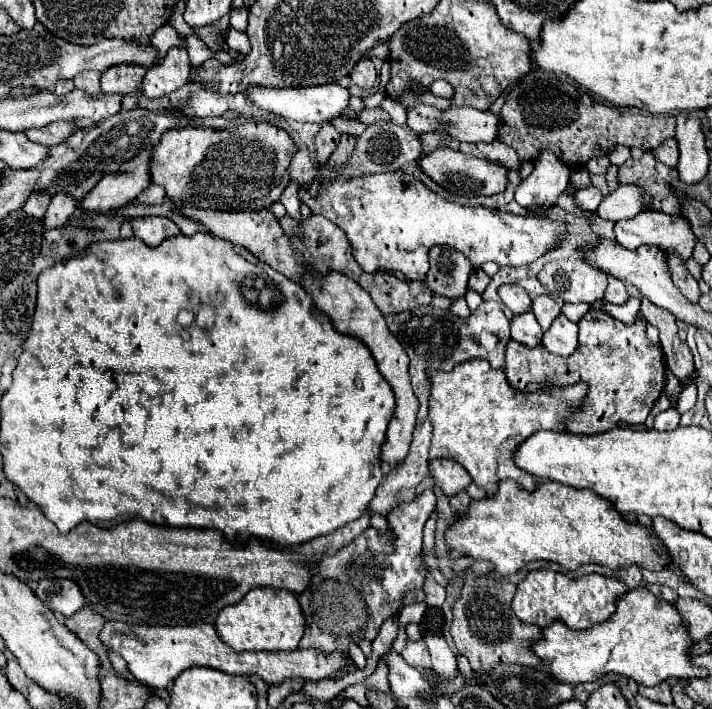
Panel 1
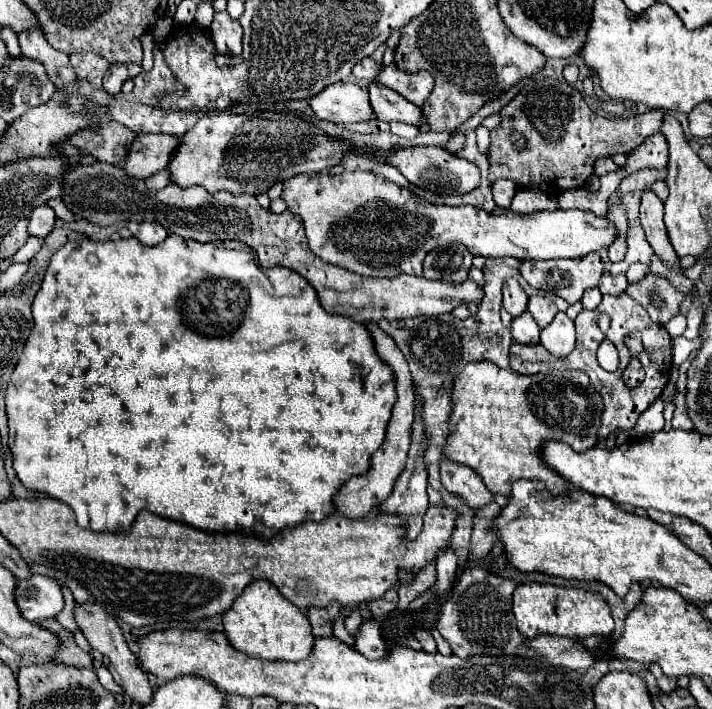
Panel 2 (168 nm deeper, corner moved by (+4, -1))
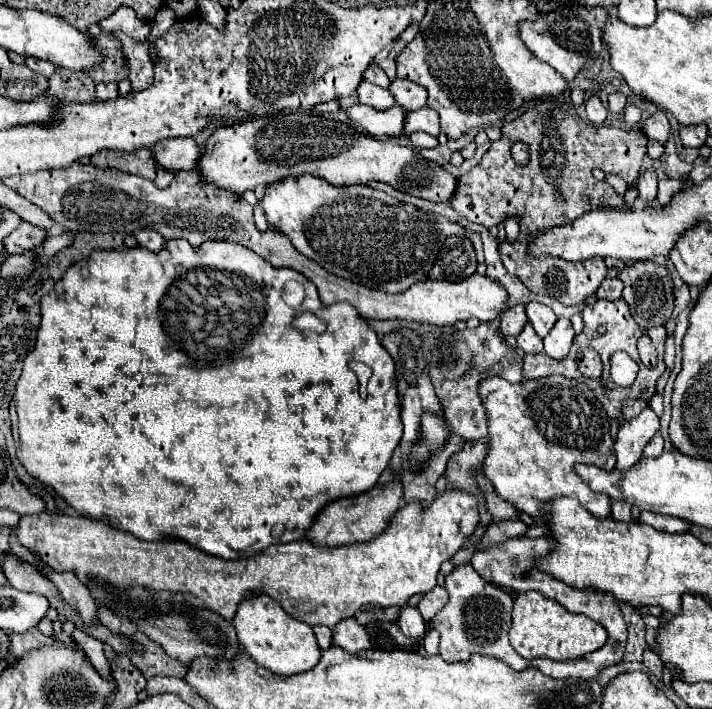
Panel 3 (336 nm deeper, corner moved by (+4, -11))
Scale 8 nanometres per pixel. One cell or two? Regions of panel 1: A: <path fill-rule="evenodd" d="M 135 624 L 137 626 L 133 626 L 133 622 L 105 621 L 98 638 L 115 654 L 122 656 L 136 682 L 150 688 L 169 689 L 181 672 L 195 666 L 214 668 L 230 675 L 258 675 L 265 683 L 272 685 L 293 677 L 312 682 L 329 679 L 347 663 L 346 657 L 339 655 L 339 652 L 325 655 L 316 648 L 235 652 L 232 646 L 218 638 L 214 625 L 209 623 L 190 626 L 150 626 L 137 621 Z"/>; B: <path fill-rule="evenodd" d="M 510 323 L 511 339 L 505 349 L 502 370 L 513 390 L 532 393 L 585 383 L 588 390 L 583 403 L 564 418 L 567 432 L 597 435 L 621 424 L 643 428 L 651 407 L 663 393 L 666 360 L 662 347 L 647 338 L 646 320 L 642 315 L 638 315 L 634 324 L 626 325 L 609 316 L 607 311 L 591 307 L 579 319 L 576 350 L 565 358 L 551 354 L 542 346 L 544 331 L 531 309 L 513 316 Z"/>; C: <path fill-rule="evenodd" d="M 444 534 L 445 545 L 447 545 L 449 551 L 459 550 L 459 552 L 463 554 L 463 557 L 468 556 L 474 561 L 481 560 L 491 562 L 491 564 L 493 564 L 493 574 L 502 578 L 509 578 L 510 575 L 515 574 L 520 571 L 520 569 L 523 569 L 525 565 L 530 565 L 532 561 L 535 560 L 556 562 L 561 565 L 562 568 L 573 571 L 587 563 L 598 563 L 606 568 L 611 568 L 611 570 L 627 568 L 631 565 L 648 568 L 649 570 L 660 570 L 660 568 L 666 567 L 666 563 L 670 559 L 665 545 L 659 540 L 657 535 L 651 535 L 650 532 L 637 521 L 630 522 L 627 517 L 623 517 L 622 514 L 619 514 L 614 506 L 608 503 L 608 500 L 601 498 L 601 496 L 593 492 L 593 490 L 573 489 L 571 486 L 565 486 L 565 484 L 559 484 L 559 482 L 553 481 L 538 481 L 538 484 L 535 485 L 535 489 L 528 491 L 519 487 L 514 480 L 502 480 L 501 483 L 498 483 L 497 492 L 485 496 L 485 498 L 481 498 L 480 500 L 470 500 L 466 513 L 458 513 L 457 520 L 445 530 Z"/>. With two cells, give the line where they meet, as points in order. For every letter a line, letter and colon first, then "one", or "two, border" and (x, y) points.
A: one
B: two, border (511, 339), (528, 347), (541, 345)
C: one

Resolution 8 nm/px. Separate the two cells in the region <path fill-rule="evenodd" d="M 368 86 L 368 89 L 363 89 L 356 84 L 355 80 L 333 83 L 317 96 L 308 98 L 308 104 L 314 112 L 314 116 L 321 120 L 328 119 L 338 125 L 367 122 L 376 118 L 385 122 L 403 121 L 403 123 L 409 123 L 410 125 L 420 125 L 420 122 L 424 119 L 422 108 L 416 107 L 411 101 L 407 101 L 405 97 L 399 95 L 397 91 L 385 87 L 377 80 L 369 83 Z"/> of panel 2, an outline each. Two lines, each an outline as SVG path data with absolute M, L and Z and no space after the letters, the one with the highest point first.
M355 80L328 85L328 88L321 91L317 96L308 98L308 102L312 112L314 112L314 116L321 120L328 119L338 125L361 123L376 119L373 108L370 105L368 89L359 87Z
M377 80L369 83L368 86L370 105L377 119L385 122L403 121L410 125L420 125L424 119L422 108L416 107L411 101L407 101L405 97L399 95L397 91L385 87Z

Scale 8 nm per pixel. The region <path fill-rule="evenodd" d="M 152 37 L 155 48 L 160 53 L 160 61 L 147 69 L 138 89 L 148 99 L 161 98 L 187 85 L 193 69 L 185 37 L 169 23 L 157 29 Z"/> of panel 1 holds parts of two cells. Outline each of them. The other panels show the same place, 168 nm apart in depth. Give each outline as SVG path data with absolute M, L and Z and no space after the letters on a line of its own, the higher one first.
M165 24L161 28L157 29L153 34L153 43L155 48L157 48L160 53L160 58L167 55L168 50L173 47L179 48L180 46L185 46L186 40L182 34L179 34L175 28L171 25Z
M186 46L173 47L156 66L147 69L139 92L145 98L161 98L190 82L192 65Z

